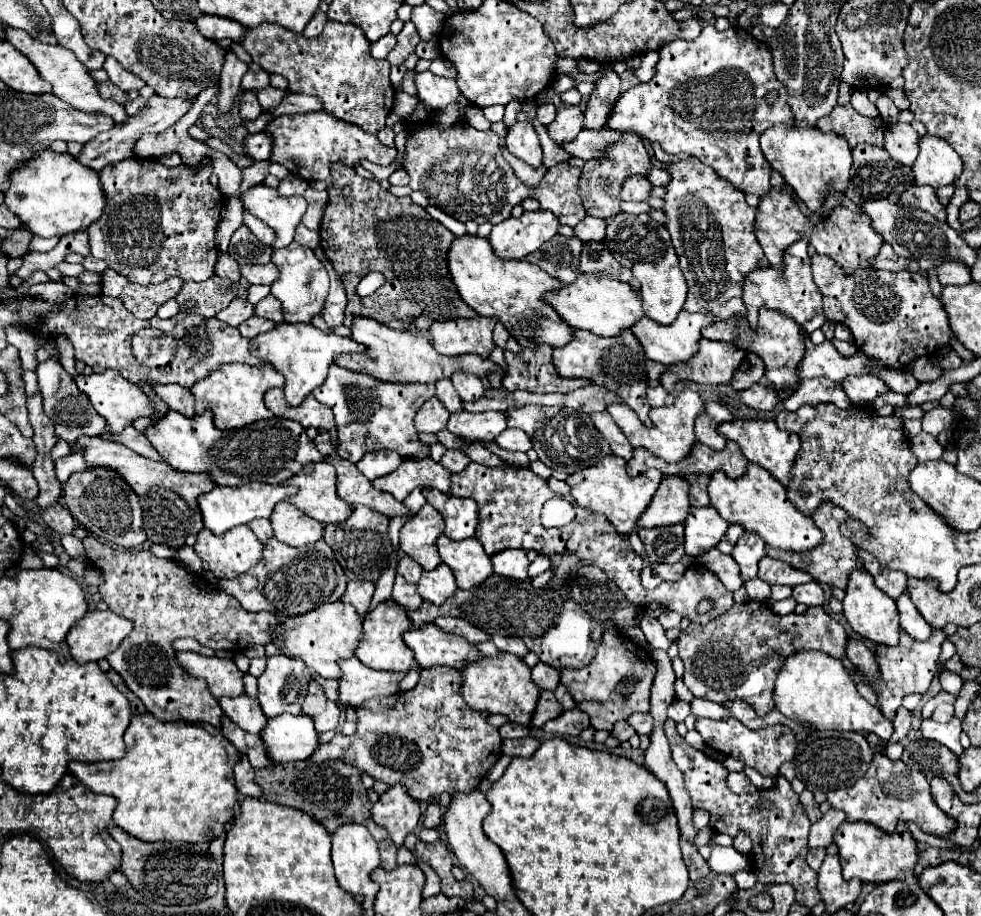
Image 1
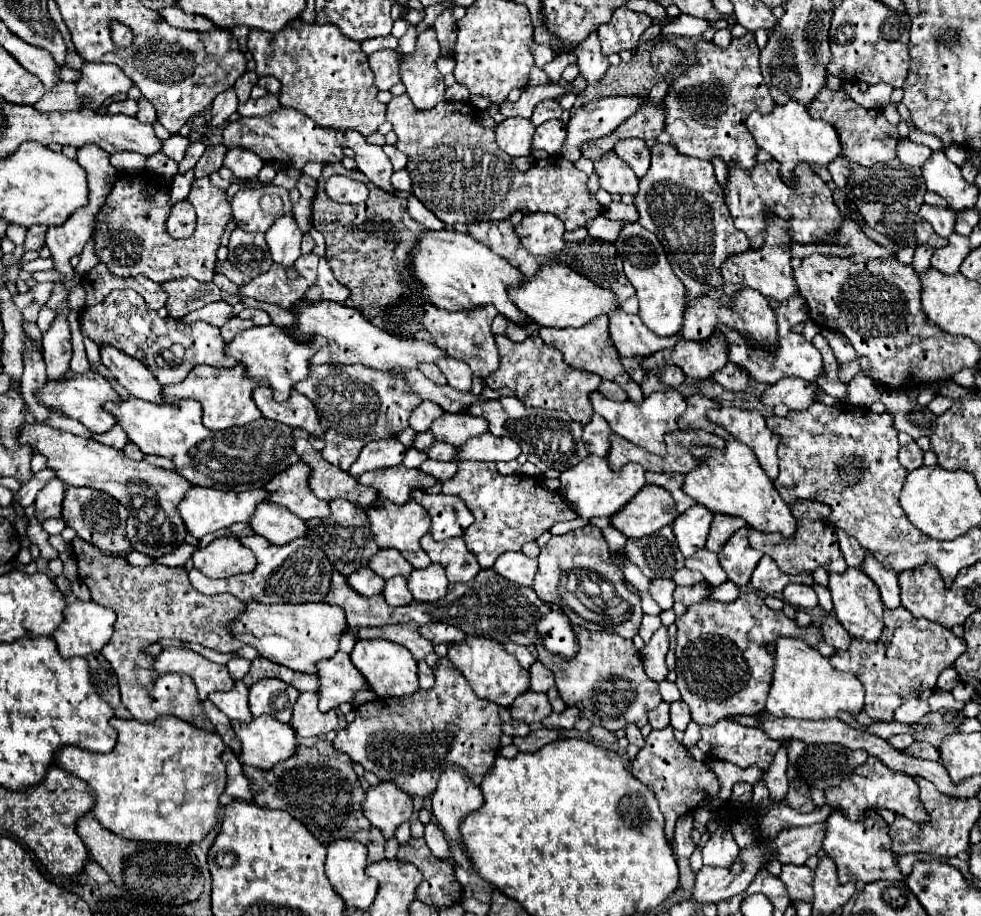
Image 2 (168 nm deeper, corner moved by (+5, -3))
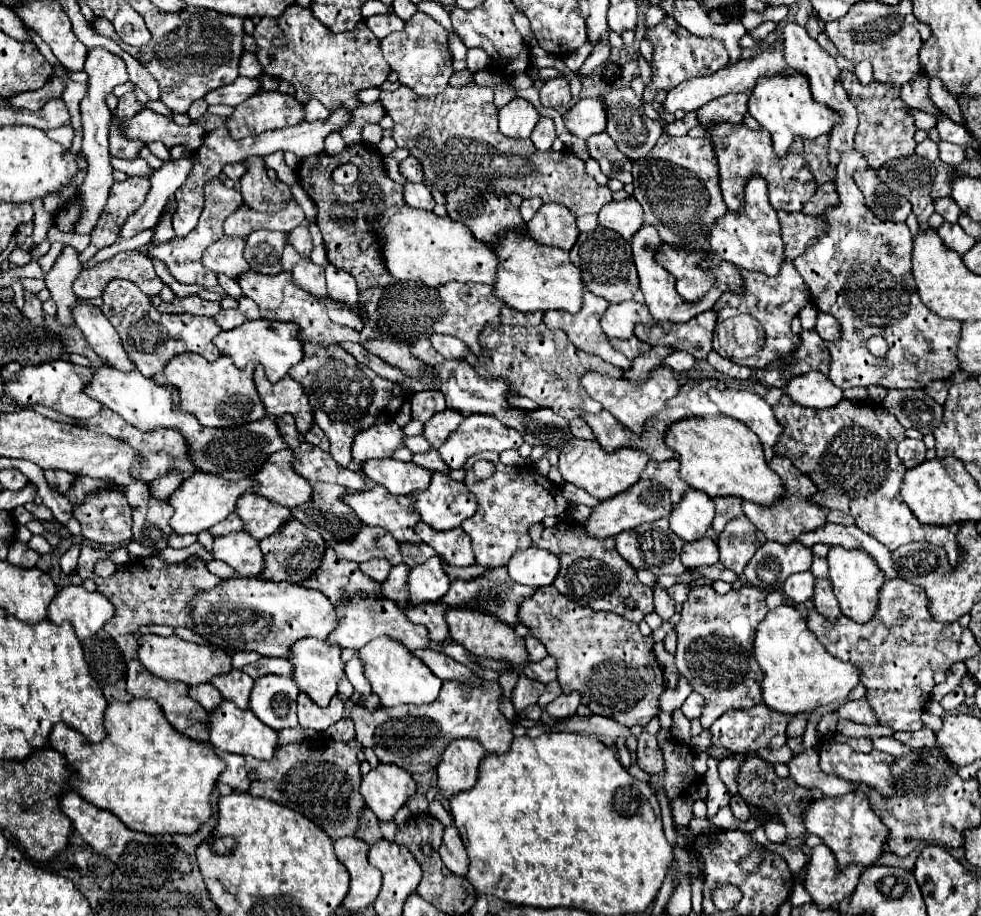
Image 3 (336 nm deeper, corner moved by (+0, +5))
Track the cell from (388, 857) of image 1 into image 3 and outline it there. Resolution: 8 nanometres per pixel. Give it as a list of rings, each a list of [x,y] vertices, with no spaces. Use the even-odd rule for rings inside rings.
[[[363,809],[363,819],[361,819],[361,825],[359,825],[357,837],[363,839],[369,845],[379,843],[383,839],[383,835],[379,831],[379,819],[373,815],[371,809]]]

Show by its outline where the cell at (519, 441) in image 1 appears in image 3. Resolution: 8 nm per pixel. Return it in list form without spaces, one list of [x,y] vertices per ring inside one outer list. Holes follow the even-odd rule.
[[[467,415],[459,429],[439,447],[439,455],[449,469],[461,469],[463,463],[481,451],[501,453],[505,449],[519,449],[523,437],[487,415]]]

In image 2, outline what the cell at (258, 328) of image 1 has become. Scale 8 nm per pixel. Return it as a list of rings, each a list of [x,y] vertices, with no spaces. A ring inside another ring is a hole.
[[[230,317],[230,319],[220,327],[220,335],[222,335],[226,341],[230,341],[236,333],[248,329],[250,325],[252,325],[250,321],[244,321],[244,319],[240,319],[240,317]]]

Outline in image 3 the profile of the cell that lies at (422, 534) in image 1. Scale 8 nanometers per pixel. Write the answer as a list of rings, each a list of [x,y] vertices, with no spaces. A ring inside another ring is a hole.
[[[375,485],[361,493],[349,493],[343,497],[343,501],[359,515],[359,519],[369,527],[383,527],[391,535],[395,535],[397,541],[403,543],[421,543],[419,535],[415,535],[415,523],[421,521],[419,511],[415,511],[415,499],[413,495],[391,495],[383,485]]]

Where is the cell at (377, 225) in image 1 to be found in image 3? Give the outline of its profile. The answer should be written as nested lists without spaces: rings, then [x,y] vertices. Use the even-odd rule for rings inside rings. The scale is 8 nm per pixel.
[[[369,143],[349,145],[339,155],[329,157],[325,153],[311,155],[299,163],[297,177],[301,187],[317,205],[319,217],[317,227],[323,233],[325,247],[329,247],[329,261],[355,277],[357,289],[367,291],[371,287],[387,287],[393,279],[387,275],[387,267],[383,267],[383,259],[379,259],[379,243],[375,243],[375,235],[371,235],[371,219],[377,219],[387,211],[387,207],[403,205],[403,187],[393,183],[385,171],[383,157]],[[343,163],[353,163],[359,167],[361,177],[353,185],[335,185],[331,181],[331,171]]]

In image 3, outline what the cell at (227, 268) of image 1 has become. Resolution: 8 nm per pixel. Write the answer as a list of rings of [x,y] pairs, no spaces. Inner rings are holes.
[[[219,275],[219,285],[221,285],[221,287],[225,289],[225,293],[227,293],[229,297],[233,297],[233,299],[239,299],[239,297],[243,295],[239,283],[237,283],[235,279],[227,277],[227,275]]]

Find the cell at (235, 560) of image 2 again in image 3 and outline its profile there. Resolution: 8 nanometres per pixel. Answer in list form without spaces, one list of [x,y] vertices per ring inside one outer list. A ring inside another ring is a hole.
[[[245,531],[221,535],[213,541],[213,557],[233,567],[243,577],[255,577],[263,569],[259,541]]]

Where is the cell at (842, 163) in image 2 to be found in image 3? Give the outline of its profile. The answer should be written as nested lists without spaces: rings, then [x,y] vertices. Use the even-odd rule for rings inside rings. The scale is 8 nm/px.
[[[779,23],[779,33],[787,63],[795,71],[803,71],[803,75],[807,75],[813,99],[825,107],[831,107],[841,117],[841,123],[835,127],[829,139],[829,147],[841,153],[835,179],[841,203],[823,215],[829,223],[829,231],[793,261],[795,269],[809,285],[813,305],[819,311],[831,313],[843,329],[841,339],[827,345],[831,353],[831,371],[827,377],[841,389],[859,385],[923,389],[929,381],[949,379],[959,369],[955,349],[959,345],[961,323],[941,319],[921,303],[915,279],[911,275],[913,239],[909,227],[905,223],[875,217],[863,203],[863,193],[857,189],[853,173],[861,169],[865,171],[869,165],[863,153],[855,149],[853,135],[857,131],[857,111],[839,83],[835,59],[829,57],[817,41],[809,39],[807,31],[797,23]],[[873,335],[885,337],[889,345],[883,359],[873,357],[865,347],[867,339]]]

